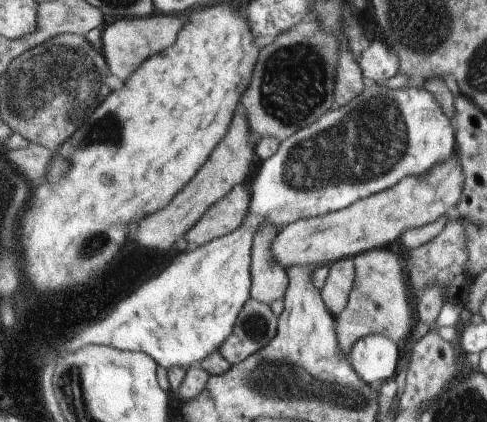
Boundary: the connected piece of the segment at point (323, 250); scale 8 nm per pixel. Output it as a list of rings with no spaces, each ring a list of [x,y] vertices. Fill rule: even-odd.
[[[449,155],[423,176],[410,176],[390,189],[354,202],[350,207],[280,229],[272,244],[275,260],[287,270],[293,265],[324,266],[387,246],[406,230],[434,223],[444,214],[450,214],[462,197],[464,183],[465,175],[458,155]]]

